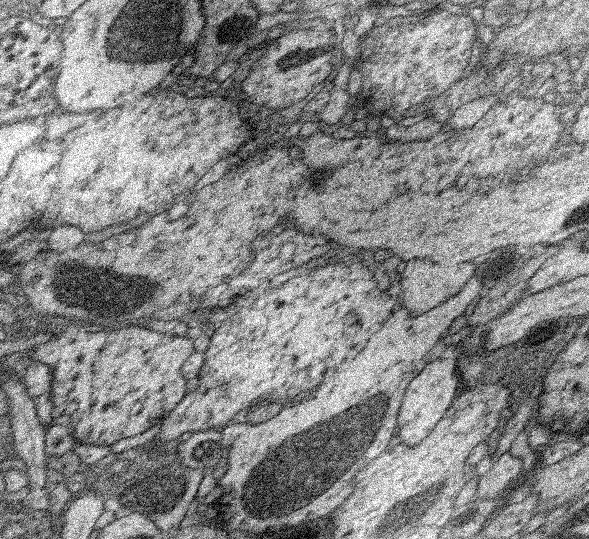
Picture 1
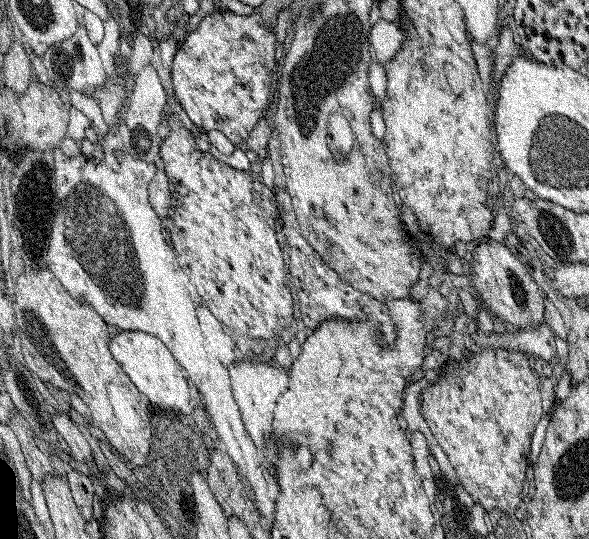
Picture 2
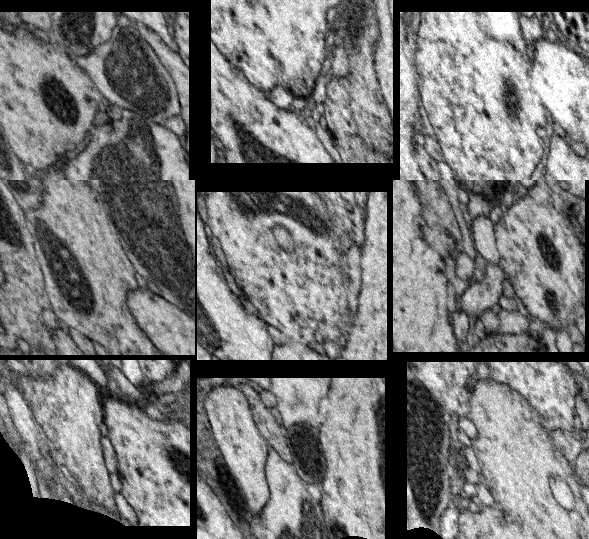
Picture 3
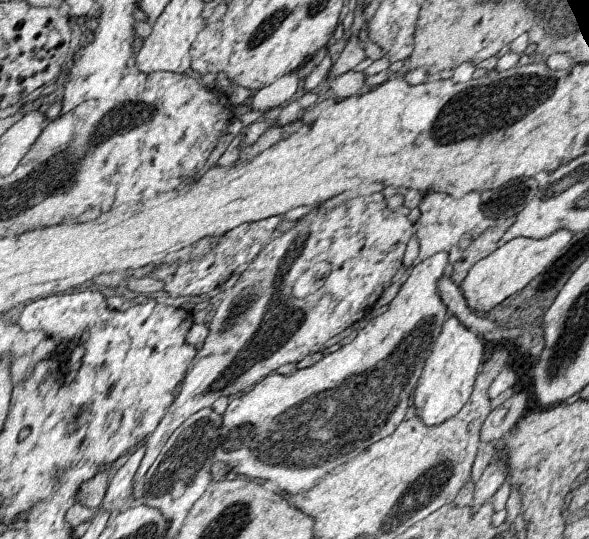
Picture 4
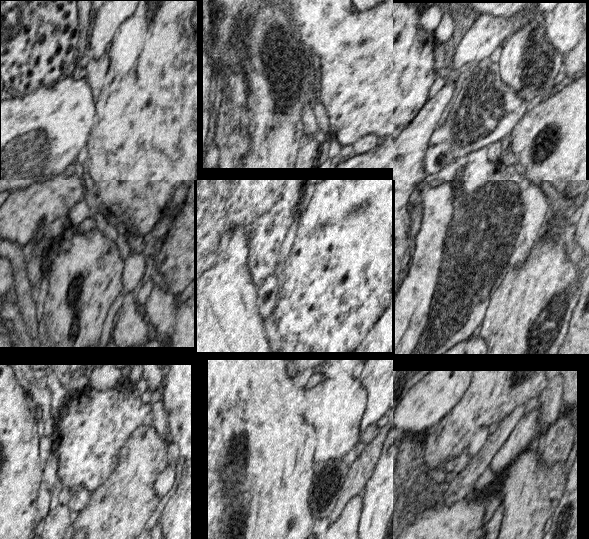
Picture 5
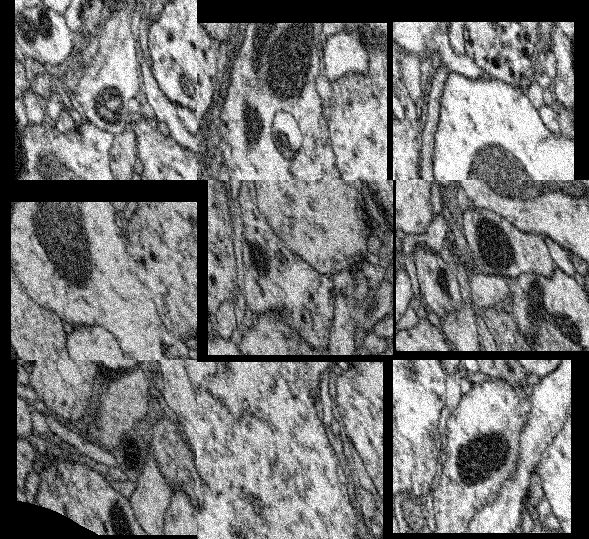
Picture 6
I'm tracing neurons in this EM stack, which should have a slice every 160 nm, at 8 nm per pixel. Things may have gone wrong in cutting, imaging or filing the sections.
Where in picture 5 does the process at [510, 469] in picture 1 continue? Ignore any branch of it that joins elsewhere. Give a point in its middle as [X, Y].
[524, 429]

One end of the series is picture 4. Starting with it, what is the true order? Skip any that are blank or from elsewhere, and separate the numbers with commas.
4, 3, 5, 1, 2, 6

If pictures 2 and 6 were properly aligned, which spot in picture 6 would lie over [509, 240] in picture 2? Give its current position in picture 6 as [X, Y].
[455, 250]

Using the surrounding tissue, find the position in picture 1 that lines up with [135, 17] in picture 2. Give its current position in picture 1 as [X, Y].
[80, 494]

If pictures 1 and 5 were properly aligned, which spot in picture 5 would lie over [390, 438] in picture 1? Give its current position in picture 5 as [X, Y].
[478, 330]

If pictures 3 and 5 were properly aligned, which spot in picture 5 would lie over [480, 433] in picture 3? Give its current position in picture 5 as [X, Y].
[150, 490]

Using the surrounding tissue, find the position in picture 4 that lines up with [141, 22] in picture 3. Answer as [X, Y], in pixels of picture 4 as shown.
[132, 495]

